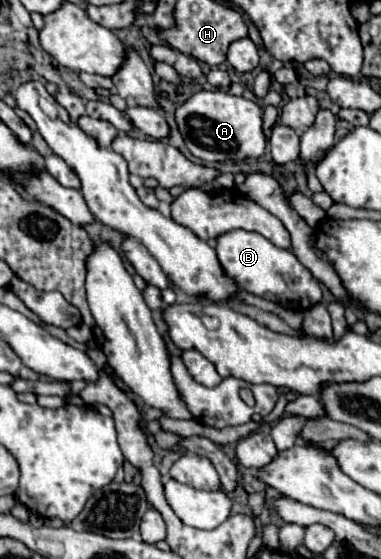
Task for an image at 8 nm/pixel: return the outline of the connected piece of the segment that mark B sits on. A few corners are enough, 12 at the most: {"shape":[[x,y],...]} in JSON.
{"shape":[[235,229],[217,259],[245,291],[305,311],[321,283],[289,249]]}

